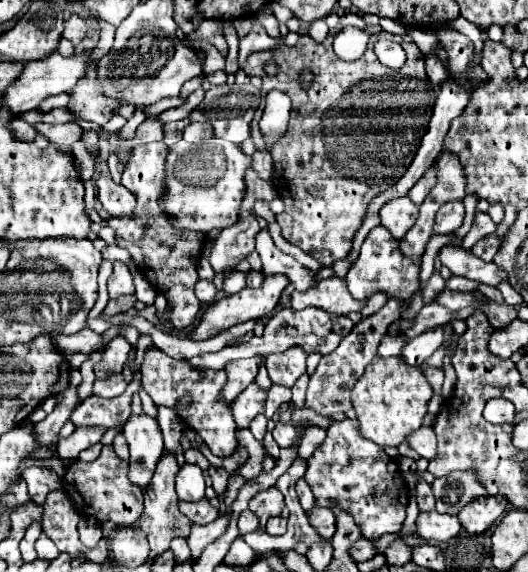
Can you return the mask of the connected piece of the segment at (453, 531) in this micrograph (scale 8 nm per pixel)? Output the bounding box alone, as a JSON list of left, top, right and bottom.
[416,512,462,544]

